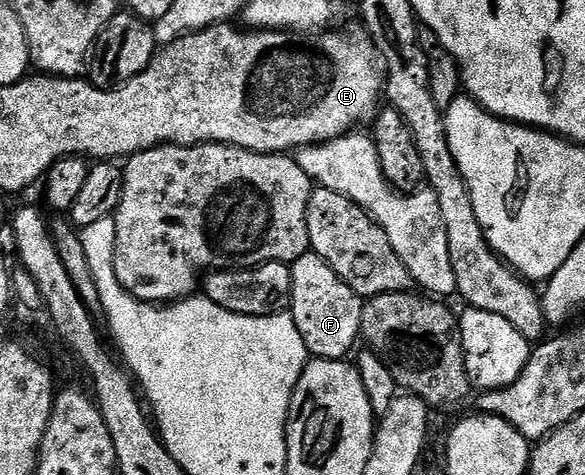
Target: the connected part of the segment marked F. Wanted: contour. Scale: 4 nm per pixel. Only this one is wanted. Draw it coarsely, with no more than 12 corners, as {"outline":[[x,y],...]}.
{"outline":[[308,252],[289,313],[314,358],[360,342],[363,299]]}

